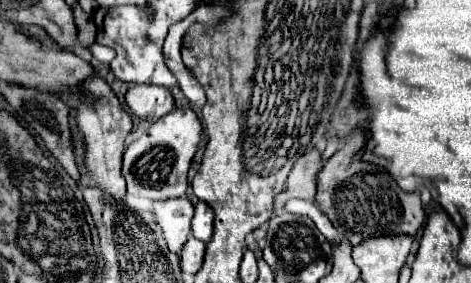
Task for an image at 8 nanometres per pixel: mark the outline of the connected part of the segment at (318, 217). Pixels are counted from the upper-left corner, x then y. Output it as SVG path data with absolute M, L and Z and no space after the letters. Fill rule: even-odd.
M288 199L288 201L284 203L284 211L286 211L286 213L298 213L298 215L310 217L314 223L320 223L318 229L324 233L324 237L326 237L330 243L338 243L338 241L340 241L340 235L332 229L330 219L318 209L316 203L304 201L304 199Z

